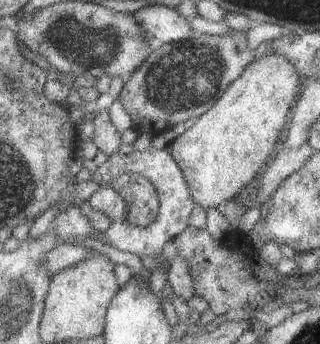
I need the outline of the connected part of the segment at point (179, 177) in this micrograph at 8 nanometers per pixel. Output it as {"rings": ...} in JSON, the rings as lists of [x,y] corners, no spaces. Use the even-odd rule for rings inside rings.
{"rings":[[[150,147],[148,150],[136,152],[130,155],[116,153],[109,156],[108,160],[97,169],[94,173],[94,180],[101,184],[101,189],[94,194],[91,198],[92,205],[105,212],[112,218],[112,228],[107,230],[107,242],[119,250],[132,252],[142,256],[160,257],[165,252],[166,244],[170,240],[175,240],[180,236],[188,227],[190,227],[190,218],[195,214],[194,208],[197,206],[195,197],[192,196],[191,184],[180,166],[179,161],[168,149],[157,149]],[[126,173],[140,173],[154,181],[158,187],[158,192],[161,196],[161,213],[158,220],[146,228],[132,224],[128,220],[128,204],[123,196],[118,193],[116,188],[112,188],[114,180],[120,178],[122,174]]]}

